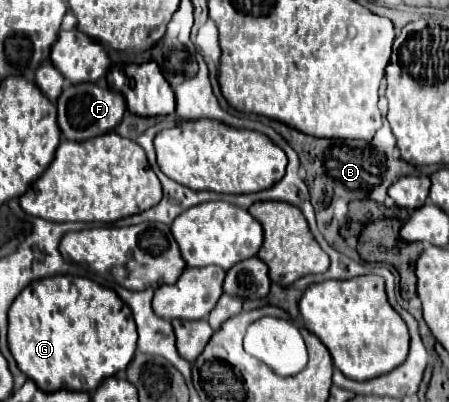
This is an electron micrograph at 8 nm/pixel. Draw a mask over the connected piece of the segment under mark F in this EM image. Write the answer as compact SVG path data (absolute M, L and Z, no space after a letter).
M97 83L69 85L67 89L63 89L61 97L57 99L57 123L63 137L69 141L85 141L85 139L113 131L121 123L125 111L127 111L127 105L121 93L109 87L103 89Z

